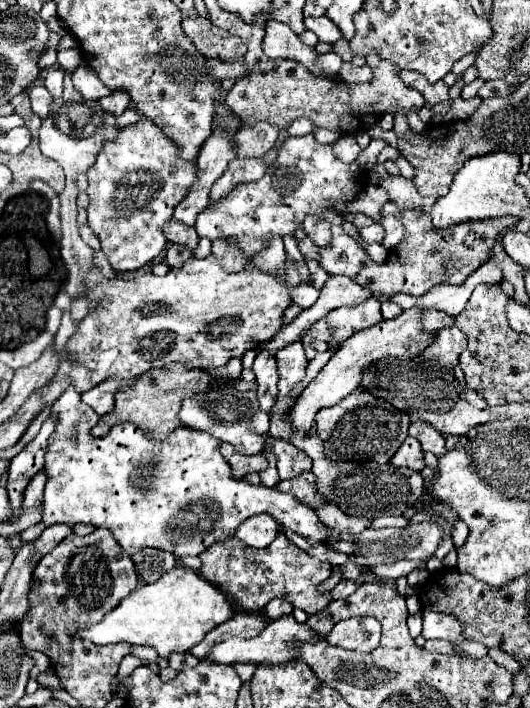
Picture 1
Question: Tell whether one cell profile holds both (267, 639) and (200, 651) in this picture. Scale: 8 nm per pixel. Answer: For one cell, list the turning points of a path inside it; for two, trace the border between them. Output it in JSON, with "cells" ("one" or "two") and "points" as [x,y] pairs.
{"cells":"two","points":[[205,660],[205,657],[209,655],[215,645],[233,637],[255,637],[268,623]]}

